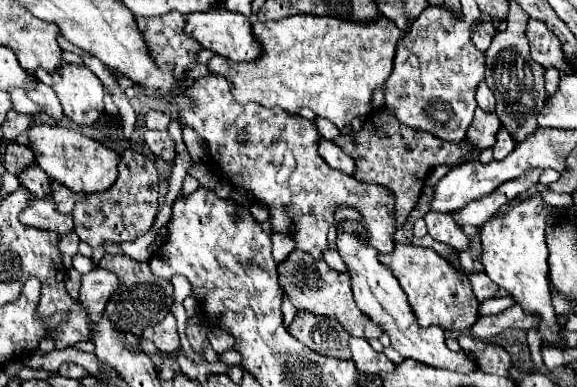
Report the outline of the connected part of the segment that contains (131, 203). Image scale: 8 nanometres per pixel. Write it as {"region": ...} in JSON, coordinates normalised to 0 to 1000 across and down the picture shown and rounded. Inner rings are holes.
{"region":[[[218,385],[208,406],[208,447],[201,473],[187,494],[149,504],[132,525],[125,545],[132,607],[156,638],[177,633],[180,623],[236,623],[270,581],[277,540],[274,494],[274,442],[267,416],[232,385]]]}

